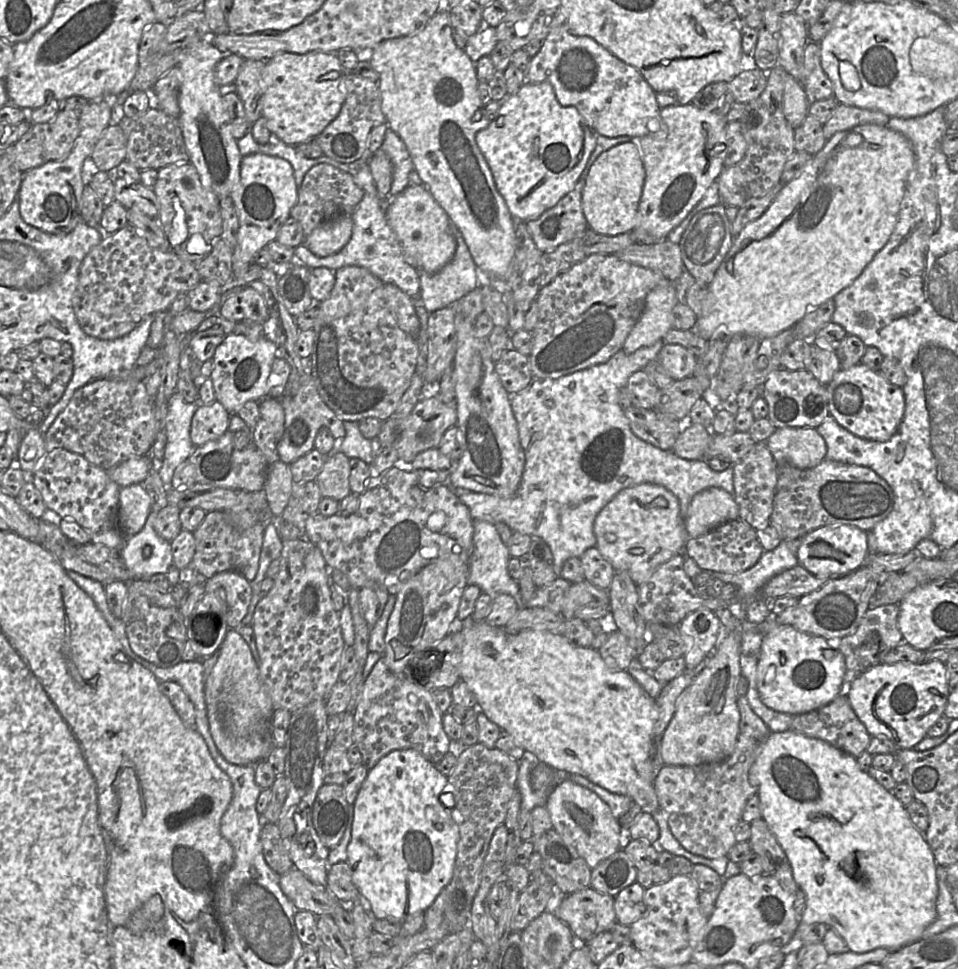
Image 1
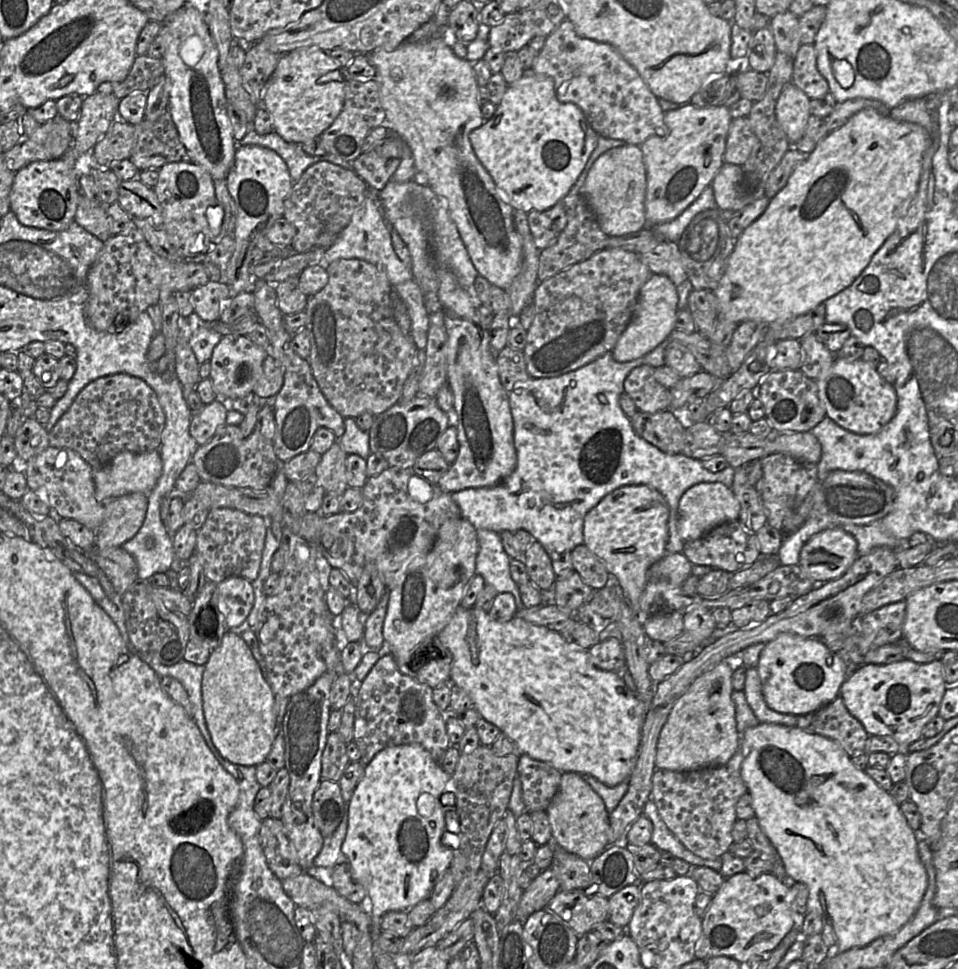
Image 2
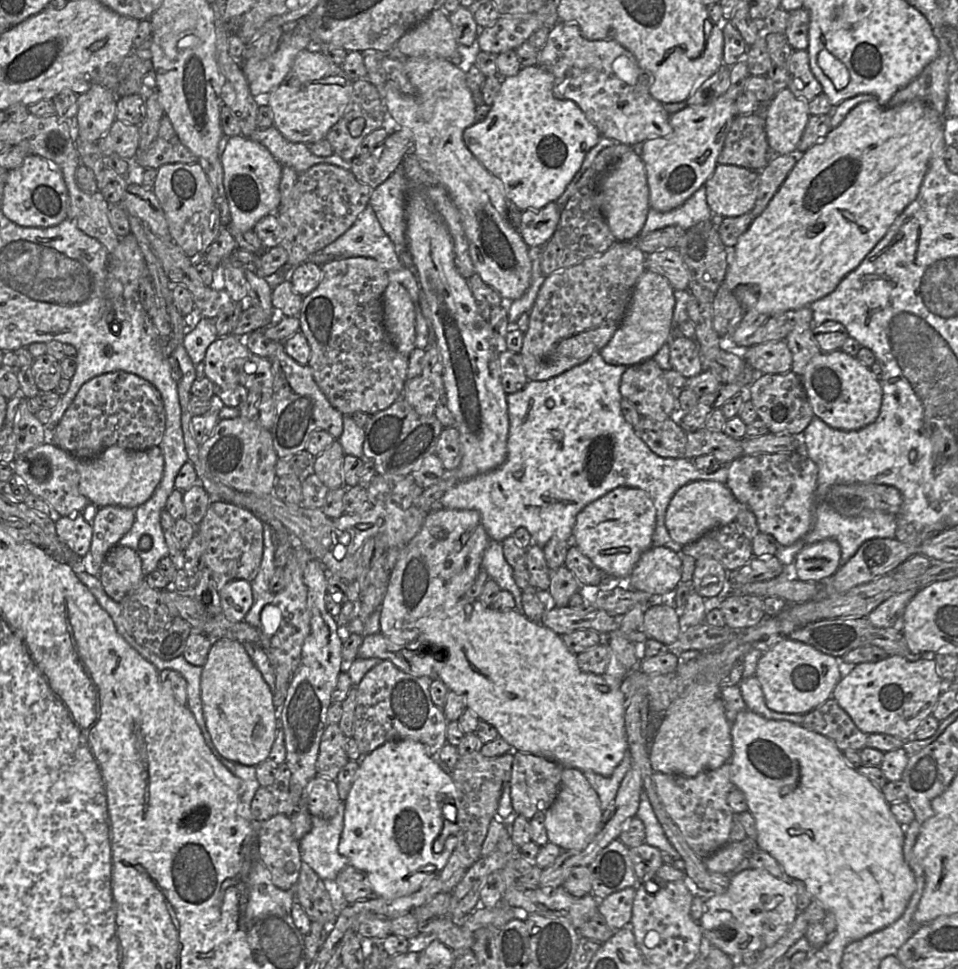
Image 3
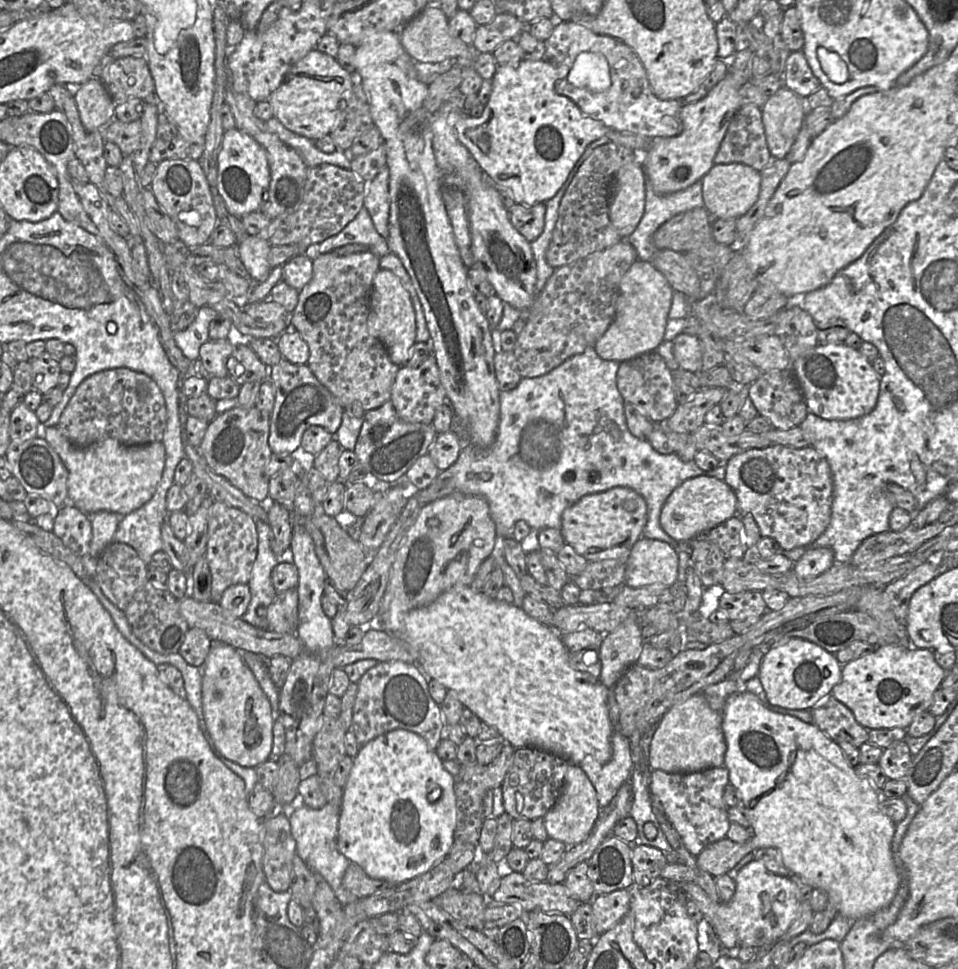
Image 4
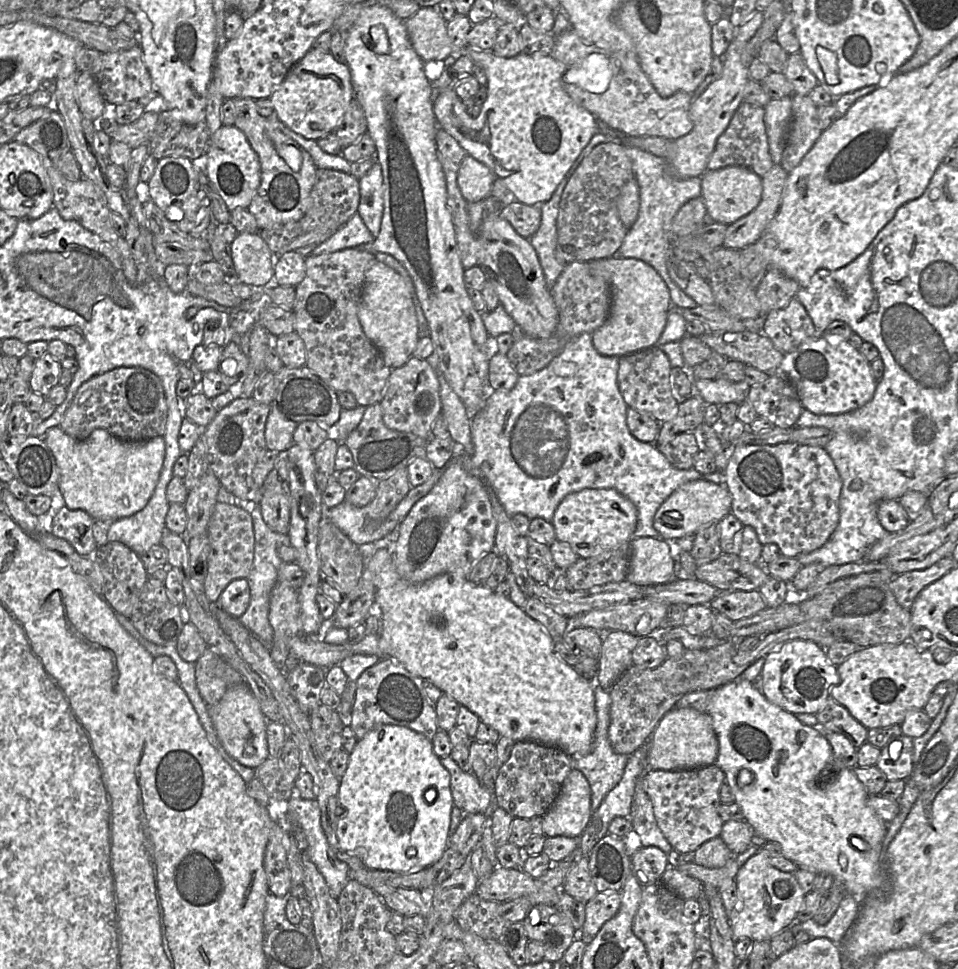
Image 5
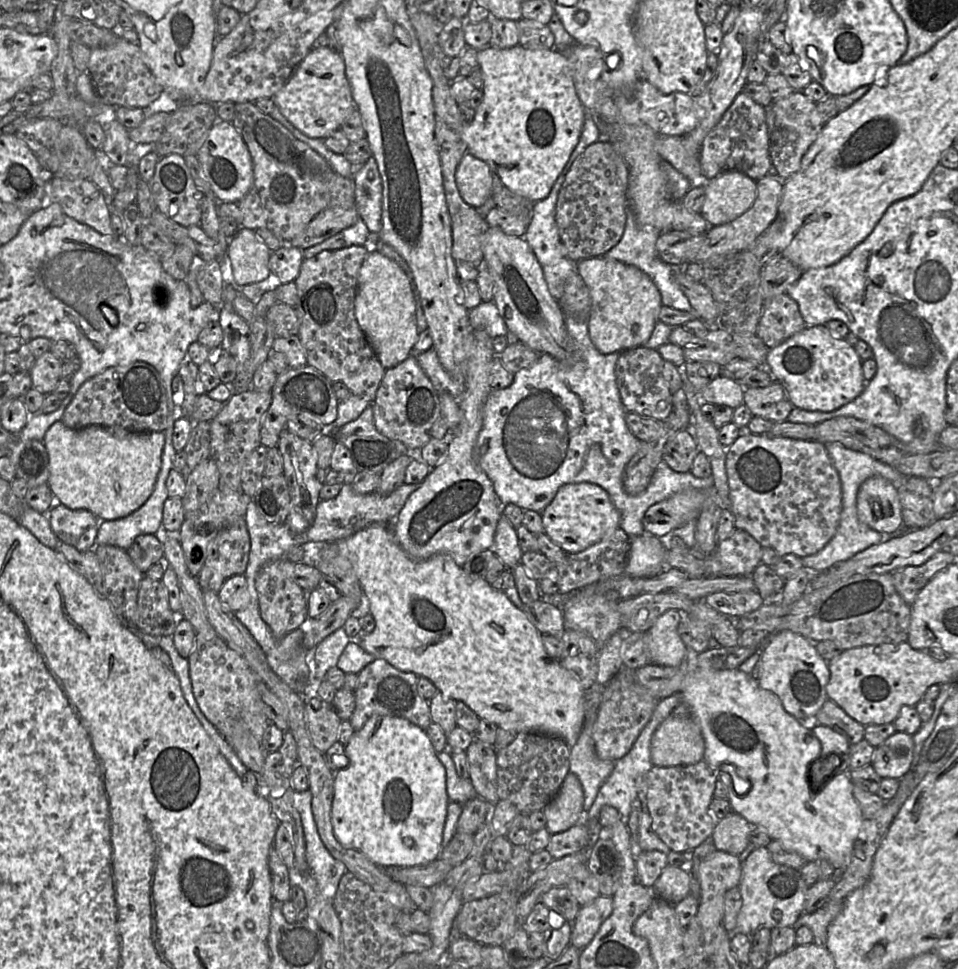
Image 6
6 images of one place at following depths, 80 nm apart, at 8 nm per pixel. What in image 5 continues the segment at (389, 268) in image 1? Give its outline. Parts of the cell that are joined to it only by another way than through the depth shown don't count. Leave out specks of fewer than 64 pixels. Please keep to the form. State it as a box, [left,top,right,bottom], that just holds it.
[309,212,374,256]

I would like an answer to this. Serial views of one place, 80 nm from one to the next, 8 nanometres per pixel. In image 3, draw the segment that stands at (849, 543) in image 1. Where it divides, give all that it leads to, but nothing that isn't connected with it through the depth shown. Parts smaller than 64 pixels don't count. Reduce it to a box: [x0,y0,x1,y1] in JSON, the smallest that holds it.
[792,540,840,582]

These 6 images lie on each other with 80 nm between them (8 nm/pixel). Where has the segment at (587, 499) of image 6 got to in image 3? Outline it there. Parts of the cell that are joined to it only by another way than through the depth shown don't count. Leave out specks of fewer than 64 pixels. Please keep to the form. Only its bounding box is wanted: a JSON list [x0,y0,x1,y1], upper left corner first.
[571,487,656,581]

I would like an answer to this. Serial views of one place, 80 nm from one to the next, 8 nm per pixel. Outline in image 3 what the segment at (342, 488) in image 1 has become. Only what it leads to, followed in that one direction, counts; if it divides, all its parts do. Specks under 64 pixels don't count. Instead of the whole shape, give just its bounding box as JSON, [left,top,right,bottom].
[314,439,345,490]

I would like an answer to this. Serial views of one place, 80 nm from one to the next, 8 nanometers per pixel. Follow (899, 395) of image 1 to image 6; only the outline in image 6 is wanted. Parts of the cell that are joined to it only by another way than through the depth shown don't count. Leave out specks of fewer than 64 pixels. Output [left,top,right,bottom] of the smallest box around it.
[765,325,865,412]

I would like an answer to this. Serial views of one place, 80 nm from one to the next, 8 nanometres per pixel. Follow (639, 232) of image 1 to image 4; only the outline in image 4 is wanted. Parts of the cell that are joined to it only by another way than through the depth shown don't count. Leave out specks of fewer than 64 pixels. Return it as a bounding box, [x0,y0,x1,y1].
[643,71,742,194]

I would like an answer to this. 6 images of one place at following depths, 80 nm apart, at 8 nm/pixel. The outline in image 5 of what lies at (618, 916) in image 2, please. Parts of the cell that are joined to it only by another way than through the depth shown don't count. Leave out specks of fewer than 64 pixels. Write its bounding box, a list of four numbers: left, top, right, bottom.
[577,891,620,939]

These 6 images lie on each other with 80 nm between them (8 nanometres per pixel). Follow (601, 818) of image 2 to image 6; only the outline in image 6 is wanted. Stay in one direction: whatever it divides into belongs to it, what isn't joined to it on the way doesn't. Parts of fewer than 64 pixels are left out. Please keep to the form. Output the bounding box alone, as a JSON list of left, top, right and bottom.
[543,772,584,833]

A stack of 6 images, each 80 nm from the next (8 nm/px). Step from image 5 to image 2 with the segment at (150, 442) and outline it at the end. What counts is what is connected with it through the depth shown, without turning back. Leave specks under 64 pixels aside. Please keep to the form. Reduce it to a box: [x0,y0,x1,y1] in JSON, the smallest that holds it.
[94,450,161,500]

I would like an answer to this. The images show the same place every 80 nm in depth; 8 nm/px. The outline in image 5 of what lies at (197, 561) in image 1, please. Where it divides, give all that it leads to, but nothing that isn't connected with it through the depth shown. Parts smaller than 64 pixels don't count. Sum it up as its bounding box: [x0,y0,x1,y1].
[204,501,255,603]

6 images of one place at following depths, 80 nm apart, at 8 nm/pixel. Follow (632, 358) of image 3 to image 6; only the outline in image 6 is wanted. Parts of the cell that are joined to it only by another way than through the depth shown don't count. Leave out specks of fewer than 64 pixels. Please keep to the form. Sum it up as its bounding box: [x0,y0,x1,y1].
[577,256,662,354]

